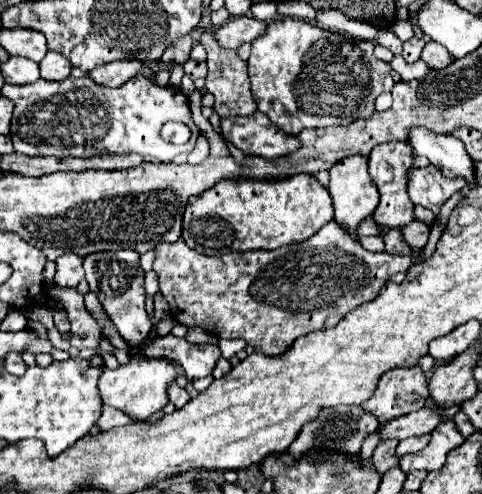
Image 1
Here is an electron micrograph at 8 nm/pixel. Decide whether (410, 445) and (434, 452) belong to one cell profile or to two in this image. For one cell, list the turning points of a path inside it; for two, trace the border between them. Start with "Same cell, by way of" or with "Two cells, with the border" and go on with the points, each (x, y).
Two cells, with the border (400, 459), (402, 459), (406, 454), (416, 454), (416, 452), (423, 450), (426, 447), (426, 444), (428, 444), (429, 442), (430, 433)

